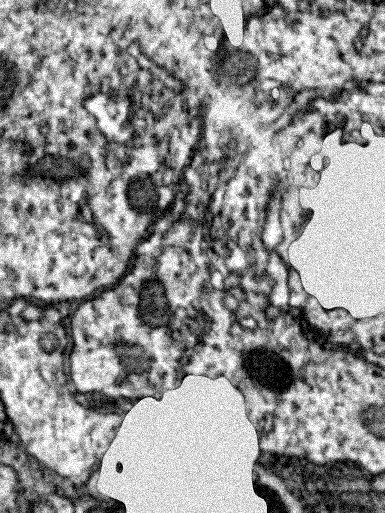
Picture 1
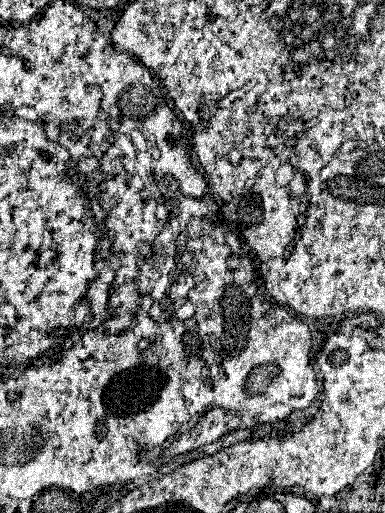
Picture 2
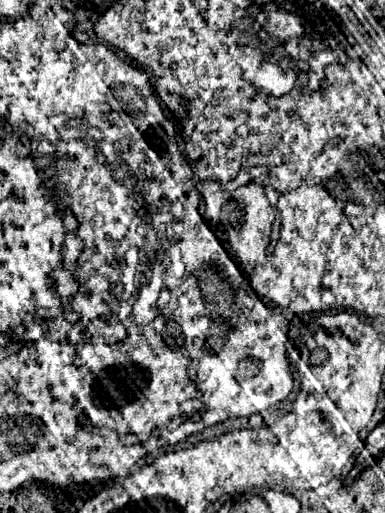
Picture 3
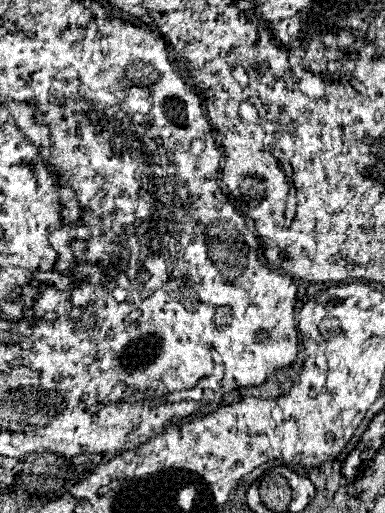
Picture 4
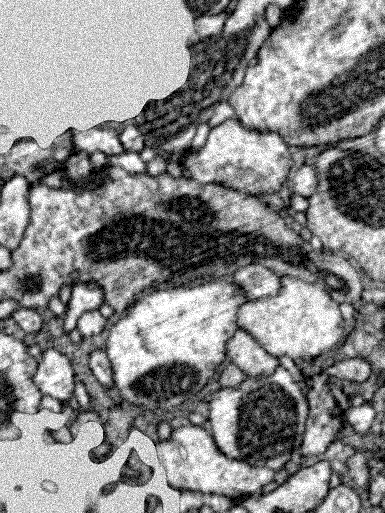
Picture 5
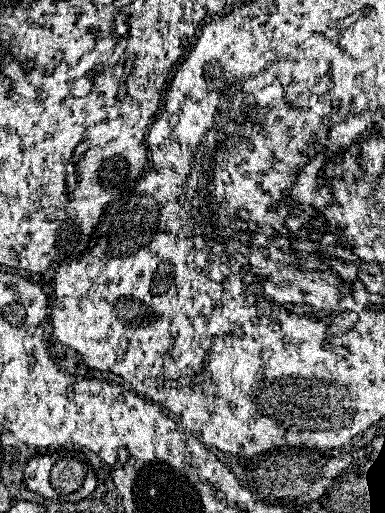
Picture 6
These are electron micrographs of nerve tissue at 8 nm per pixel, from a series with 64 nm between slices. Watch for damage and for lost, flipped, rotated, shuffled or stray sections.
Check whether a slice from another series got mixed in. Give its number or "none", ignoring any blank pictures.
5

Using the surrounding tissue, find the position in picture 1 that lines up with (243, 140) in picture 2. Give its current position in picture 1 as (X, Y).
(152, 127)

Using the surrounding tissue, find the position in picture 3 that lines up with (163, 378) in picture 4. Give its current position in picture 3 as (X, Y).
(143, 410)

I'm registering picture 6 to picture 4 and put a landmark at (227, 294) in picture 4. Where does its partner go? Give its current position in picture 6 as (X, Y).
(119, 281)

